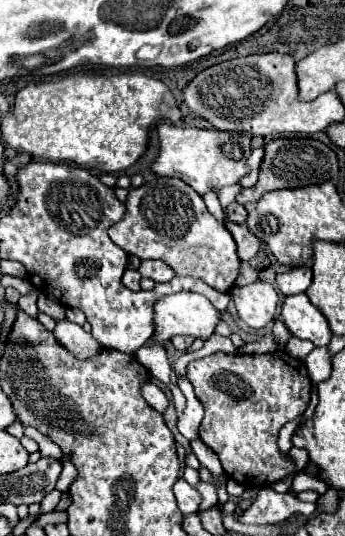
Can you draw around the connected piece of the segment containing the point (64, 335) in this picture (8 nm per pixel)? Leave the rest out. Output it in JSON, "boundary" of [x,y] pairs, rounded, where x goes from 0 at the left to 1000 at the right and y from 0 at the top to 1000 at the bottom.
{"boundary":[[[180,593],[162,601],[157,627],[186,649],[214,657],[220,668],[238,668],[238,672],[261,668],[284,653],[296,653],[296,642],[284,642],[255,619],[243,619],[243,612],[232,604],[203,601],[197,593]]]}

